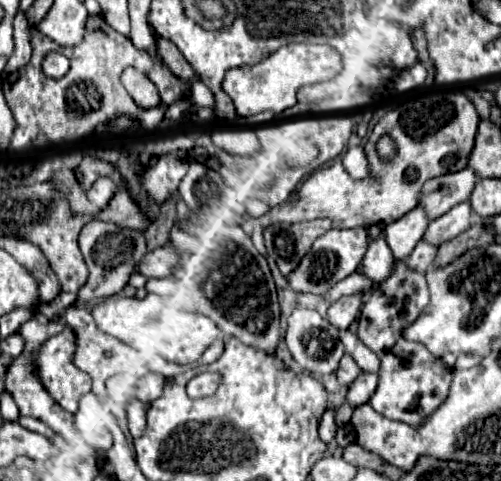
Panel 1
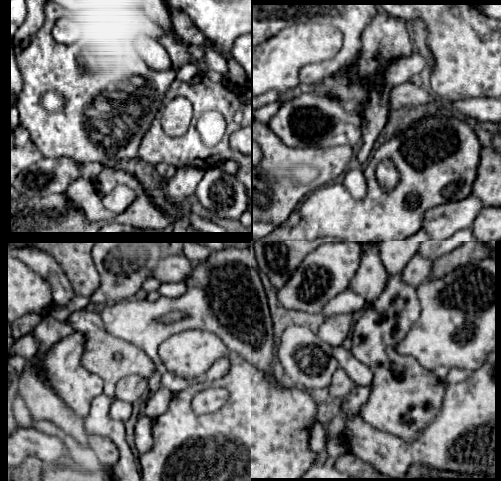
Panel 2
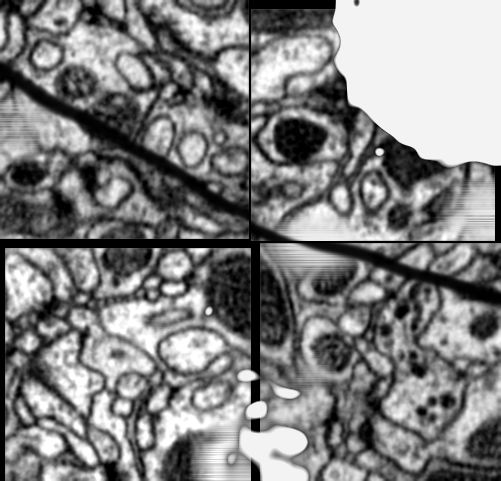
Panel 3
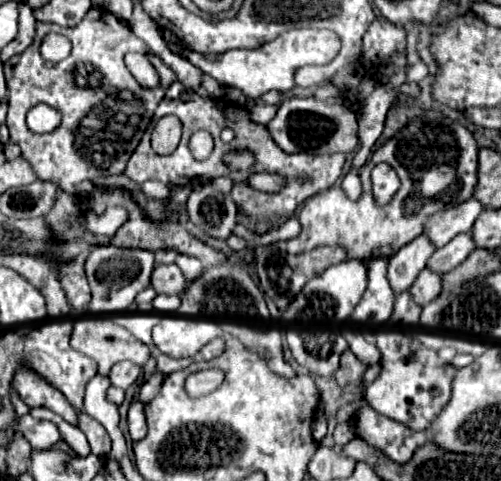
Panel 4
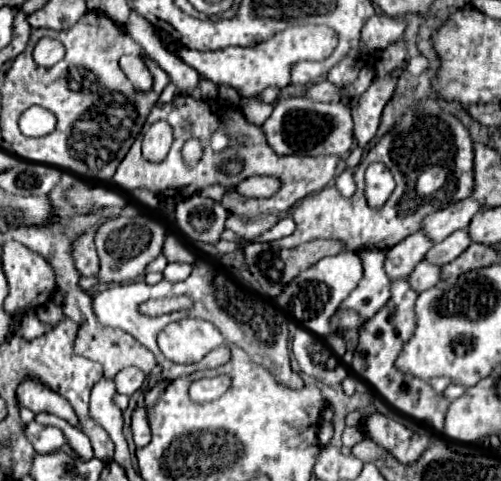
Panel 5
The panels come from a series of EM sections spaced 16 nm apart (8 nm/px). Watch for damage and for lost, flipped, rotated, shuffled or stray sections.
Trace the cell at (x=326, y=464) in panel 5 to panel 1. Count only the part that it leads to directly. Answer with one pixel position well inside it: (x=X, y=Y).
(x=330, y=472)

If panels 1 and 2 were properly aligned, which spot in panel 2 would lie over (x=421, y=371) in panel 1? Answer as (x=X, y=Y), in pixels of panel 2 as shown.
(x=413, y=384)

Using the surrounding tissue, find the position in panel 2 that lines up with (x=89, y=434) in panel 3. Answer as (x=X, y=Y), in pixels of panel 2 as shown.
(x=89, y=437)

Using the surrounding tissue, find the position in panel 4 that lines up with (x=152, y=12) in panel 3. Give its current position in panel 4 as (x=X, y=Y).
(x=158, y=13)

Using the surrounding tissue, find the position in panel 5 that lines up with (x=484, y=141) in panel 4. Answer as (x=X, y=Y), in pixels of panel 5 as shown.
(x=479, y=139)

